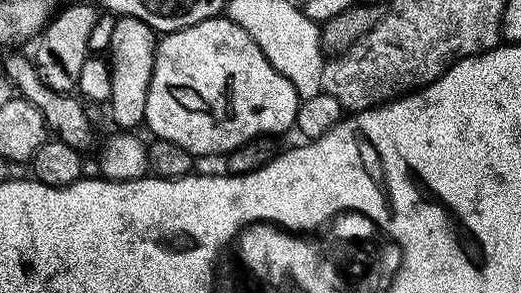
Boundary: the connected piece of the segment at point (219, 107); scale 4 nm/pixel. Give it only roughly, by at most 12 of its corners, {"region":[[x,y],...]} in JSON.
{"region":[[216,17],[156,42],[145,123],[192,156],[292,130],[300,102]]}

